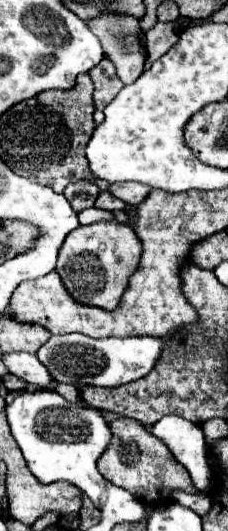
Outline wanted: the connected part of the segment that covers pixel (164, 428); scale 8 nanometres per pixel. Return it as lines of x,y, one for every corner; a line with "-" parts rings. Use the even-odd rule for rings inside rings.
166,415
152,425
150,431
164,441
174,459
188,469
198,491
212,491
212,471
206,463
206,439
200,425
194,425
180,415

